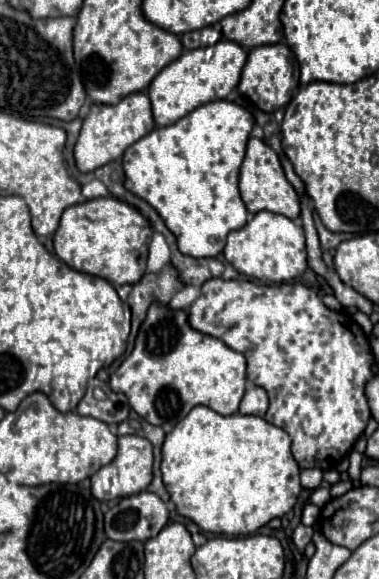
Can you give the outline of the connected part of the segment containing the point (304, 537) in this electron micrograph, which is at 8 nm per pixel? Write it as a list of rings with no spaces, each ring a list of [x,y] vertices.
[[[299,524],[294,530],[292,535],[292,541],[294,542],[297,550],[302,554],[304,553],[307,544],[311,542],[313,534],[313,527],[304,526],[303,524]]]

